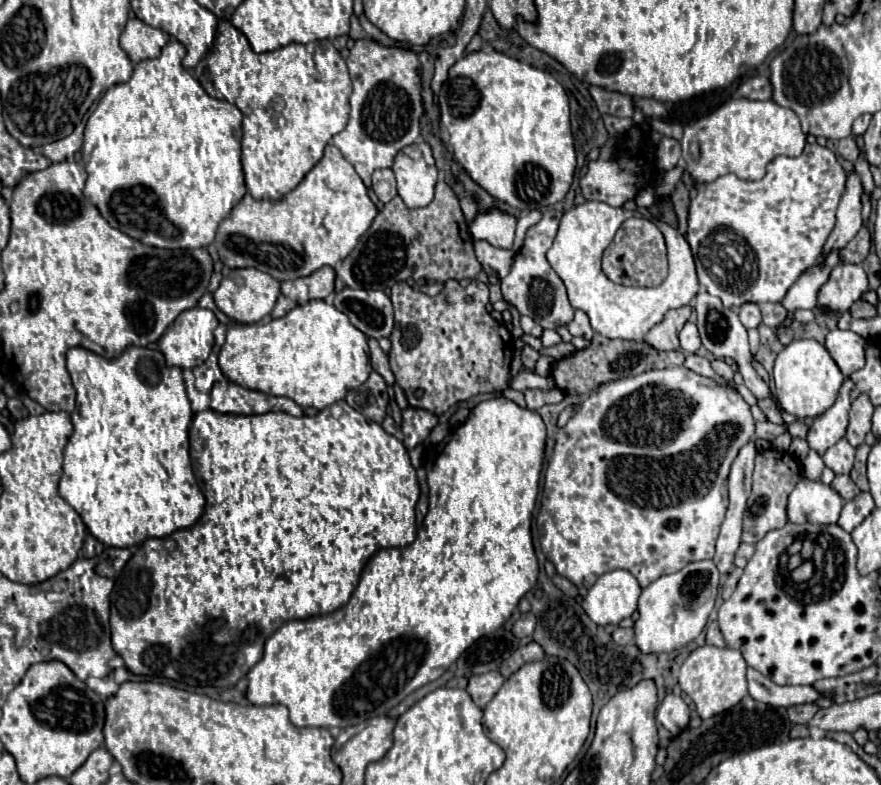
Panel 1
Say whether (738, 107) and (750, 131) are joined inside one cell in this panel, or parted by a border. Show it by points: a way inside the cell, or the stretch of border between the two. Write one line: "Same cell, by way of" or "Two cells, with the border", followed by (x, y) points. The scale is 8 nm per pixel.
Same cell, by way of (744, 112)

